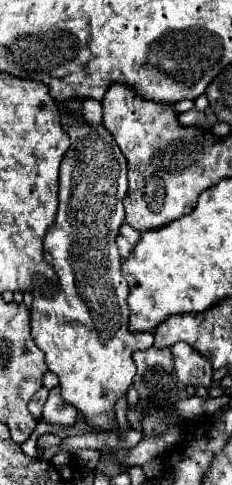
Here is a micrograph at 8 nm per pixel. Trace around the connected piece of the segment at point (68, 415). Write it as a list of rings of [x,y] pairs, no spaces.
[[[61,387],[51,389],[49,397],[45,401],[45,407],[43,407],[43,421],[51,423],[51,425],[71,427],[71,425],[75,425],[75,419],[77,419],[77,409],[63,401]]]

